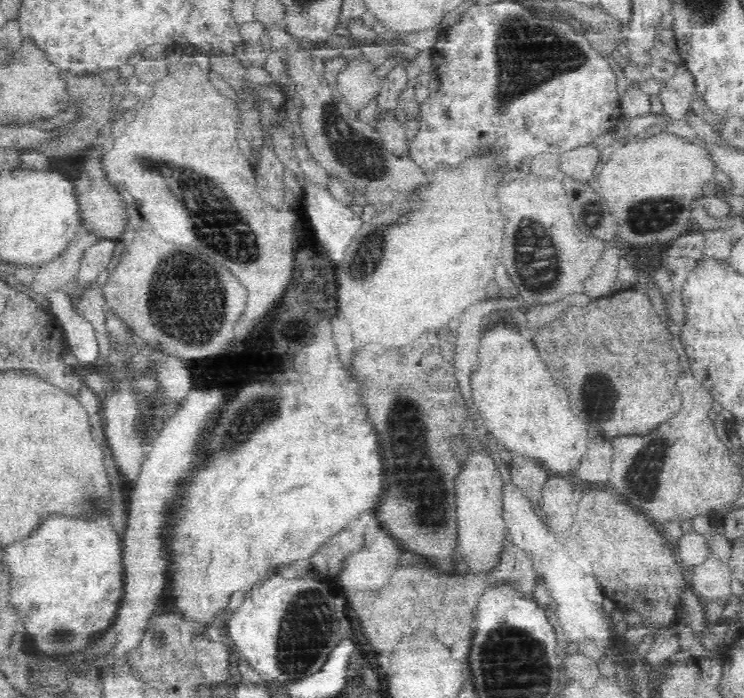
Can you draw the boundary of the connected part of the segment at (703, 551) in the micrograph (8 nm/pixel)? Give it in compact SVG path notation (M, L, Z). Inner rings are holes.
M694 529L684 533L675 547L679 566L684 568L688 578L696 566L702 566L711 556L711 549L706 538Z

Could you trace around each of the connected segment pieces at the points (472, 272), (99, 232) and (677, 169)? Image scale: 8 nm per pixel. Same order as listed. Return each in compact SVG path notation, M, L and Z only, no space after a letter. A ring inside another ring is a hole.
M466 160L456 170L442 167L430 178L430 184L418 192L418 196L424 194L422 200L418 196L414 200L394 200L384 212L380 210L380 214L361 226L361 232L334 268L338 284L336 302L338 306L348 306L344 316L350 322L354 346L380 344L382 348L398 348L398 344L414 340L418 332L438 330L448 320L460 316L472 302L486 298L486 284L492 280L502 240L502 218L496 198L482 198L482 188L484 196L494 196L496 178L488 168L492 168L488 160Z
M106 180L92 184L78 198L78 212L86 234L98 241L118 242L129 221L120 196Z
M678 135L654 136L648 140L637 138L640 142L628 144L626 148L618 148L618 152L608 154L610 158L604 160L602 172L598 172L598 190L596 194L602 196L611 218L617 224L617 240L622 245L633 246L638 244L660 243L668 244L689 231L691 218L691 204L700 190L700 184L704 180L713 186L713 162L706 148L701 148L696 144L686 144L686 141Z

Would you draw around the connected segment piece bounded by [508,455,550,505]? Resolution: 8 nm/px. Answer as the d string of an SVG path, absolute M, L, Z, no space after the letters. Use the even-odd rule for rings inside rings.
M512 456L508 463L511 472L511 482L516 485L526 498L534 505L539 502L541 488L548 472L544 472L532 458Z

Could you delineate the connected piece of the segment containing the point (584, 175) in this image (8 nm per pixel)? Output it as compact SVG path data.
M592 146L574 148L558 156L558 170L576 182L588 183L586 180L590 180L590 172L594 172L596 164L599 164L598 156L600 152Z

